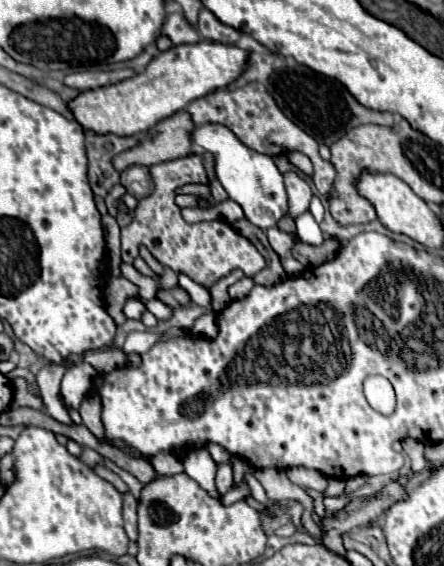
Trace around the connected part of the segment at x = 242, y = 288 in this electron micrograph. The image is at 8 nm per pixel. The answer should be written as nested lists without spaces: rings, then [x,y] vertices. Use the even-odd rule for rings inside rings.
[[[245,277],[245,279],[241,279],[229,287],[230,298],[231,300],[243,299],[243,297],[247,297],[247,293],[251,289],[253,289],[253,281],[249,277]]]

